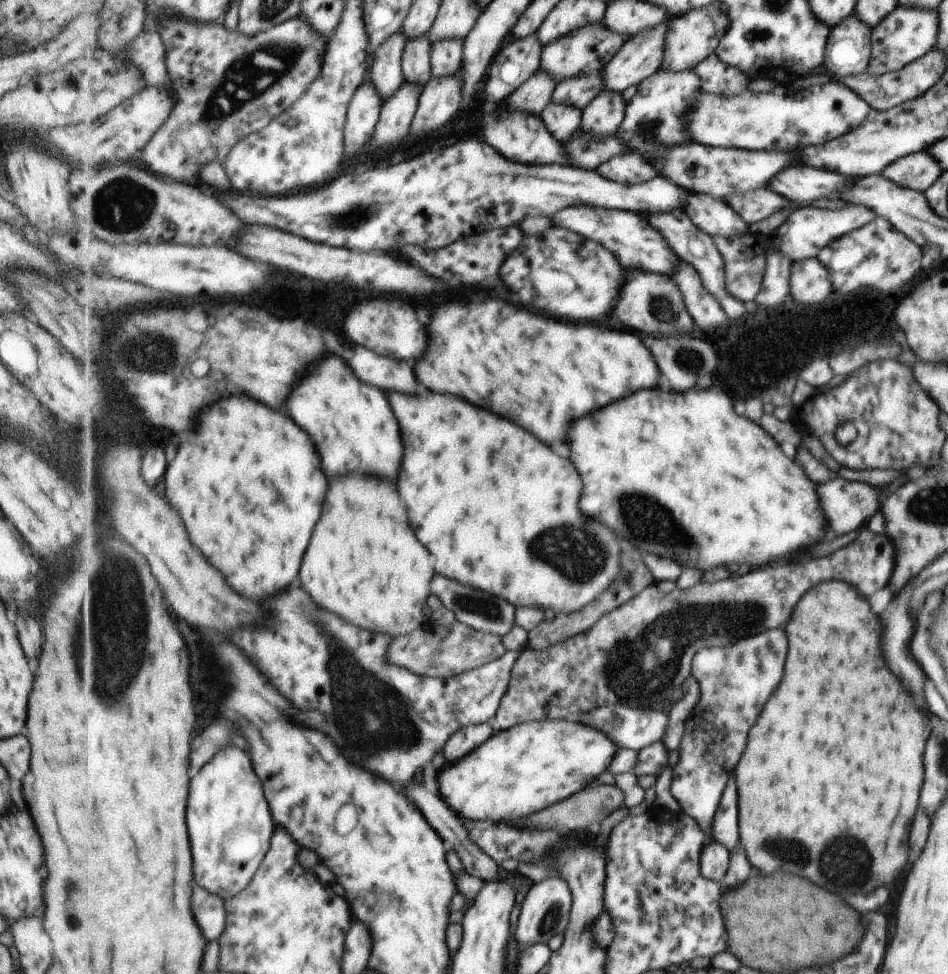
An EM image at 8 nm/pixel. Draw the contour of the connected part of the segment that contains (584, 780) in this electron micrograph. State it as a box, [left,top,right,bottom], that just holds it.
[439,717,621,822]

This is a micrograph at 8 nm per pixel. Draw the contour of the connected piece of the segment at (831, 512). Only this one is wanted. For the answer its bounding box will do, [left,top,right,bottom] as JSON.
[817,478,881,536]

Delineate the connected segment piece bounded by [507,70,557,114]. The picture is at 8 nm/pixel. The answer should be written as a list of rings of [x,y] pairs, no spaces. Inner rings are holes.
[[[539,70],[533,78],[529,78],[519,90],[516,90],[513,96],[509,96],[507,102],[513,108],[523,108],[527,112],[541,114],[547,108],[547,104],[551,102],[555,86],[557,84],[553,77],[545,70]]]

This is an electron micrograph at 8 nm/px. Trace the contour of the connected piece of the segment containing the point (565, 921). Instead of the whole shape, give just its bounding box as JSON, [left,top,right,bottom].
[515,878,574,946]

